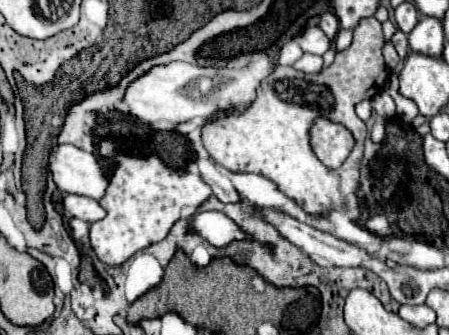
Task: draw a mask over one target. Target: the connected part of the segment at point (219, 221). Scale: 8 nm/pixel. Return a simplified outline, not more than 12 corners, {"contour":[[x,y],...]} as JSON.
{"contour":[[220,211],[196,213],[188,233],[216,249],[248,235]]}

